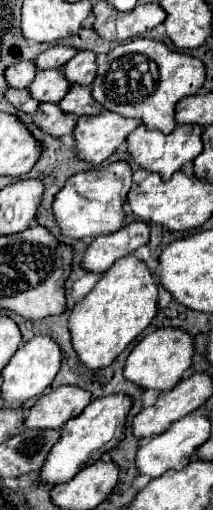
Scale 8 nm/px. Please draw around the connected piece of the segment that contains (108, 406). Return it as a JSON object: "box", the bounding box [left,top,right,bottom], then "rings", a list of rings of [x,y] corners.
{"box":[39,395,131,485],"rings":[[[111,395],[91,401],[81,415],[69,419],[61,427],[59,441],[51,447],[47,461],[43,463],[43,471],[39,473],[39,481],[43,485],[59,485],[75,477],[81,467],[87,467],[103,457],[111,447],[115,447],[125,437],[125,417],[131,409],[131,399],[127,395]]]}

